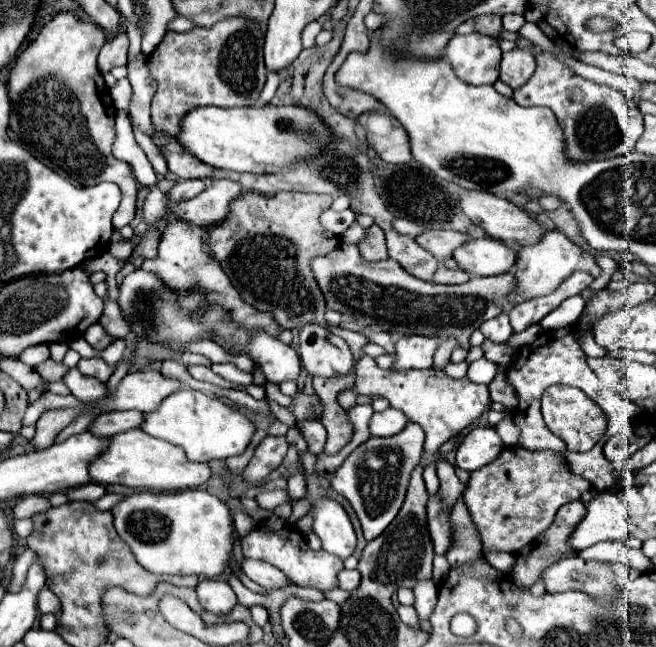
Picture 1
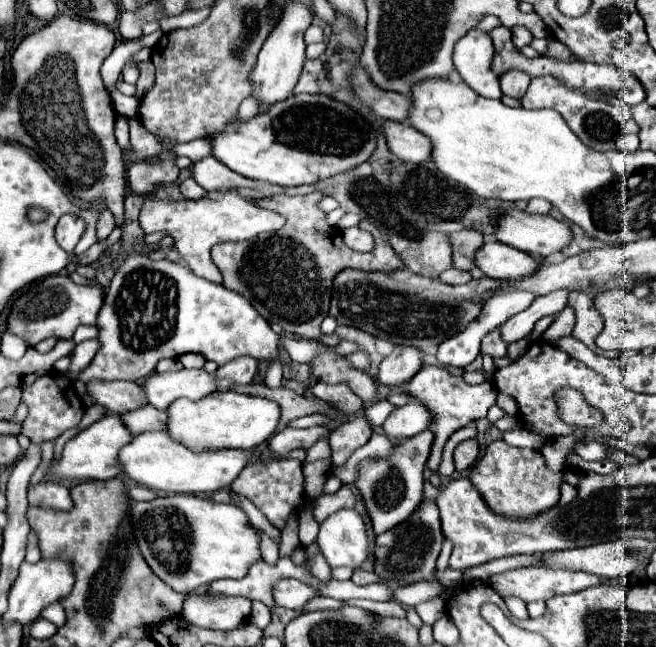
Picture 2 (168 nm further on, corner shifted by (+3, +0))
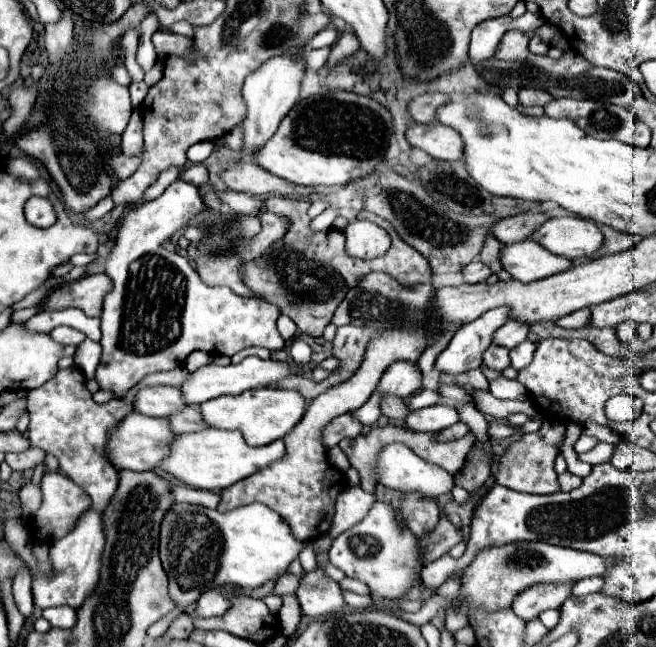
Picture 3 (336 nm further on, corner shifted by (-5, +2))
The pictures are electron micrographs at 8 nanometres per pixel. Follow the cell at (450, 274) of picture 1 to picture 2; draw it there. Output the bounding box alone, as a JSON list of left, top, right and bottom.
[440,268,472,284]

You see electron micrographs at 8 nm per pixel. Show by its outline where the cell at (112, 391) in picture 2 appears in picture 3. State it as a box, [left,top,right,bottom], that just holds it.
[134,386,186,416]

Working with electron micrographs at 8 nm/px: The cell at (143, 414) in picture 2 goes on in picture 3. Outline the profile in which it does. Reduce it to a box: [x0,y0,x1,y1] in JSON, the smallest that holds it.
[168,406,210,434]

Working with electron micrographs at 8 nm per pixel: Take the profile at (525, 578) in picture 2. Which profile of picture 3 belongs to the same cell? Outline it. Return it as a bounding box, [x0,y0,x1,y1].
[512,586,570,622]

